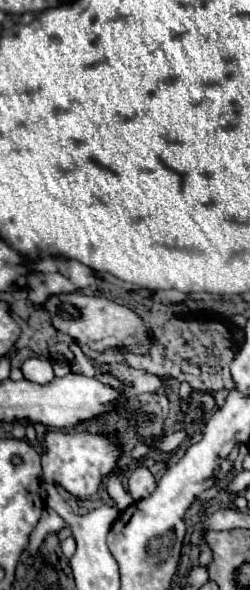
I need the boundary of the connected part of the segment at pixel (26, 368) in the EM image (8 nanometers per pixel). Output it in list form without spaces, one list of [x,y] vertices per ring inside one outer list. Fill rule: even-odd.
[[[27,358],[23,364],[21,364],[21,372],[27,380],[31,382],[37,382],[37,384],[47,384],[53,380],[53,368],[49,364],[49,358]]]

